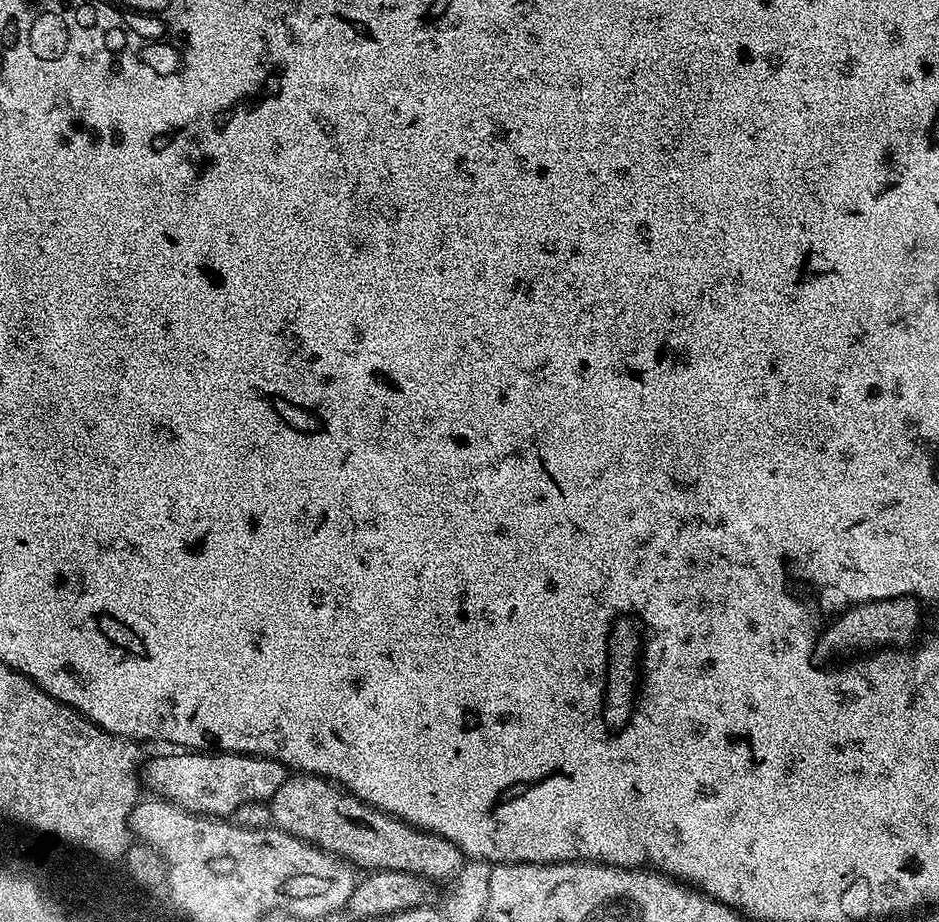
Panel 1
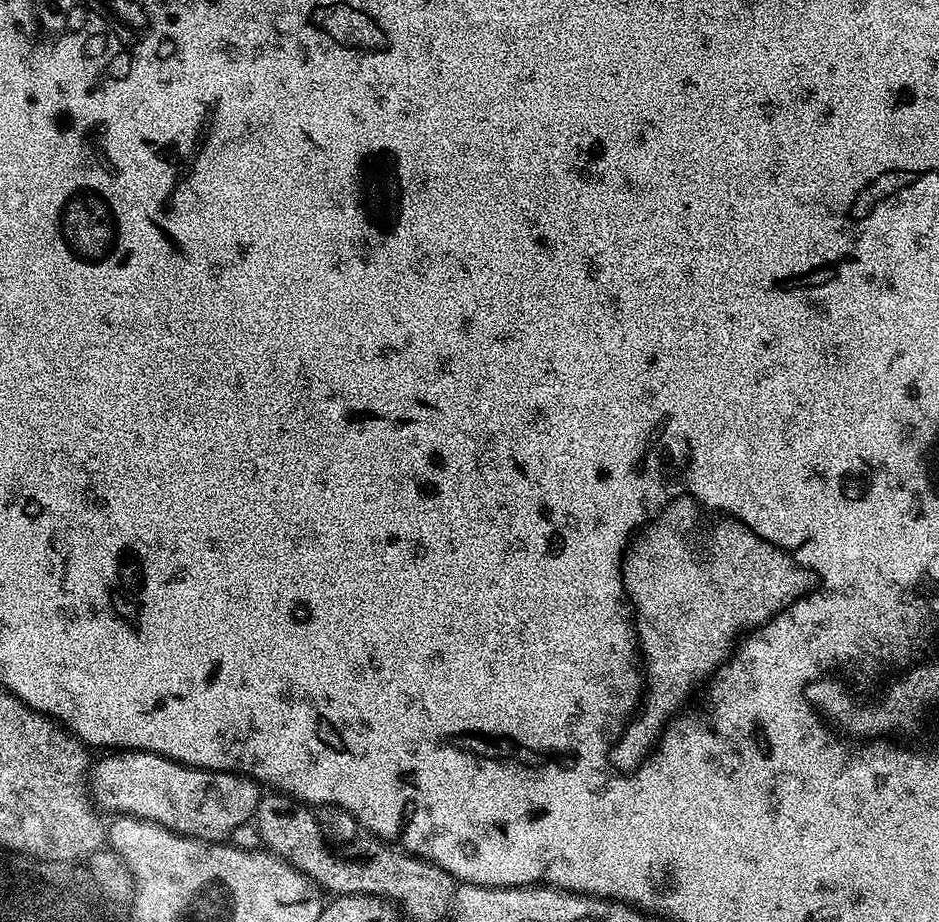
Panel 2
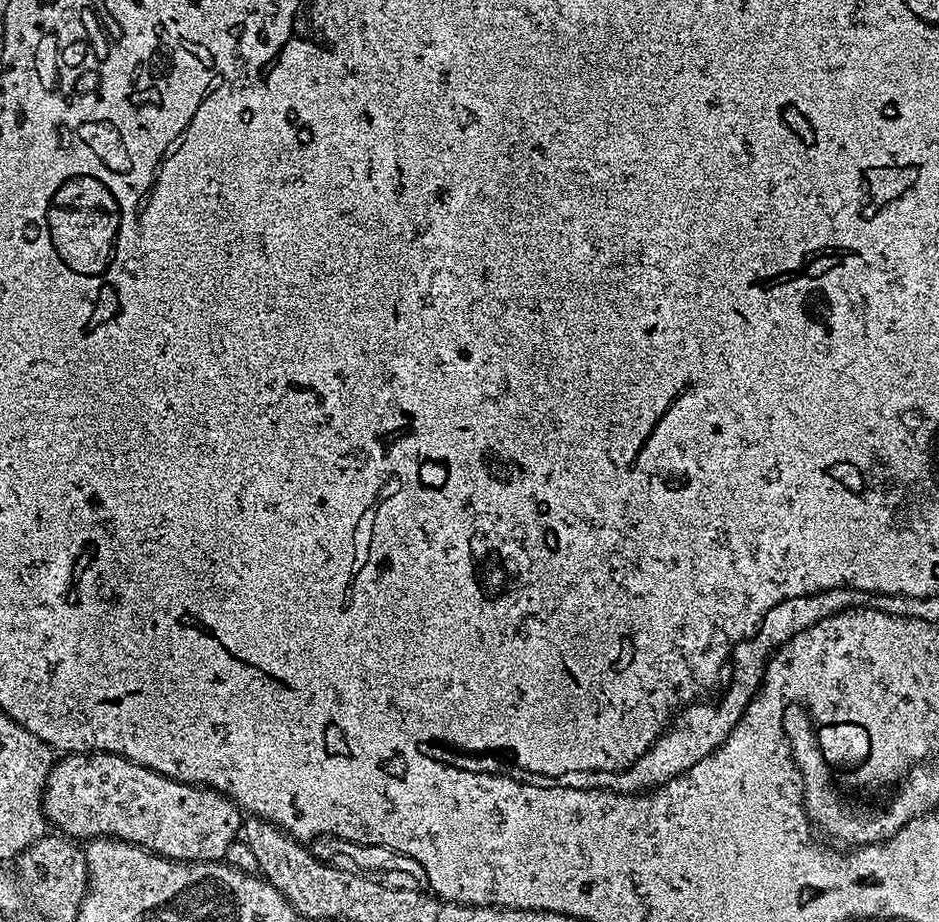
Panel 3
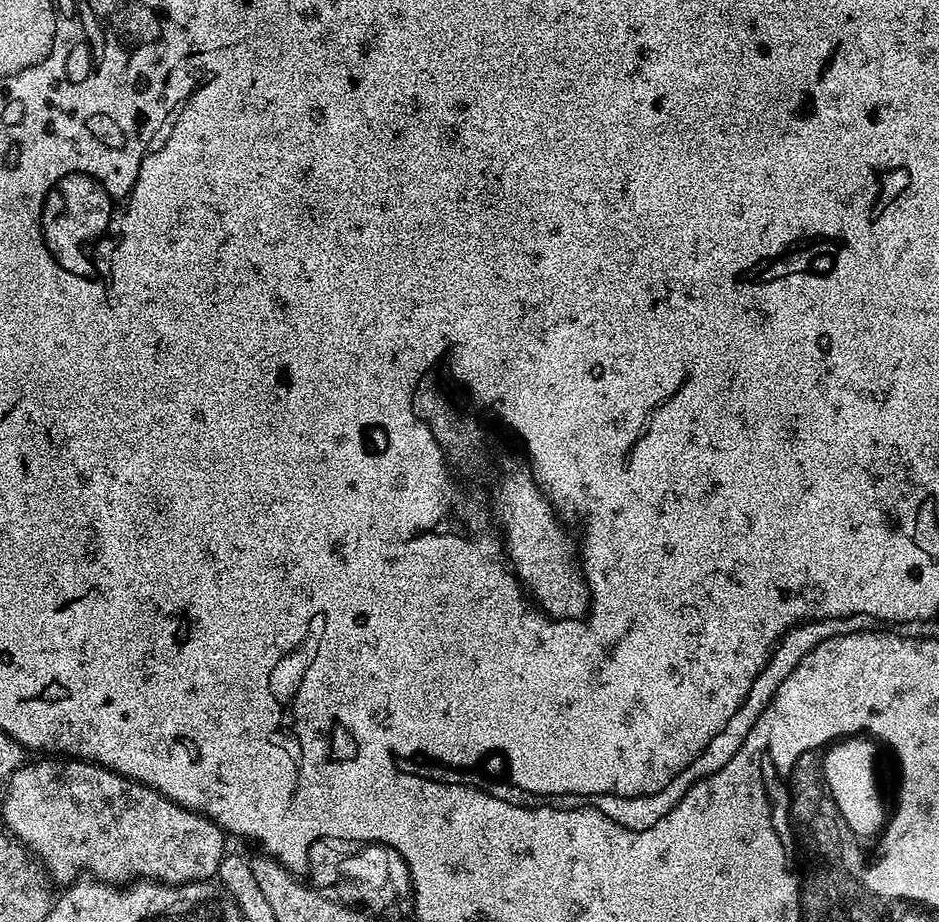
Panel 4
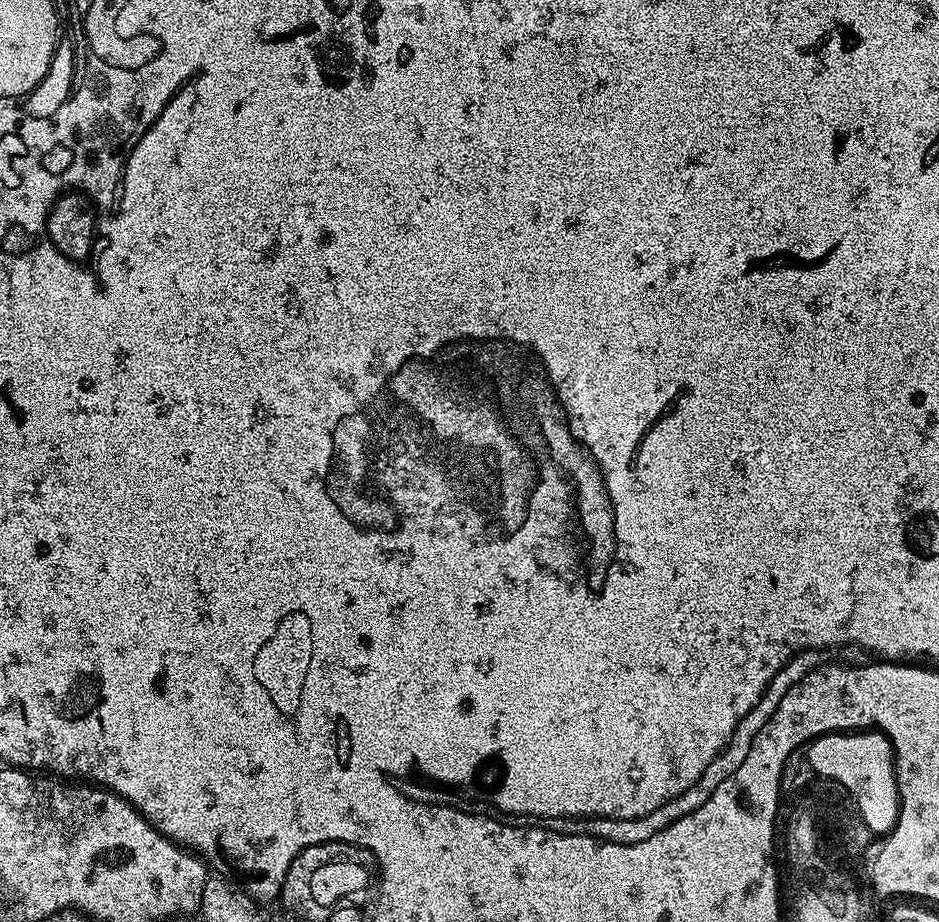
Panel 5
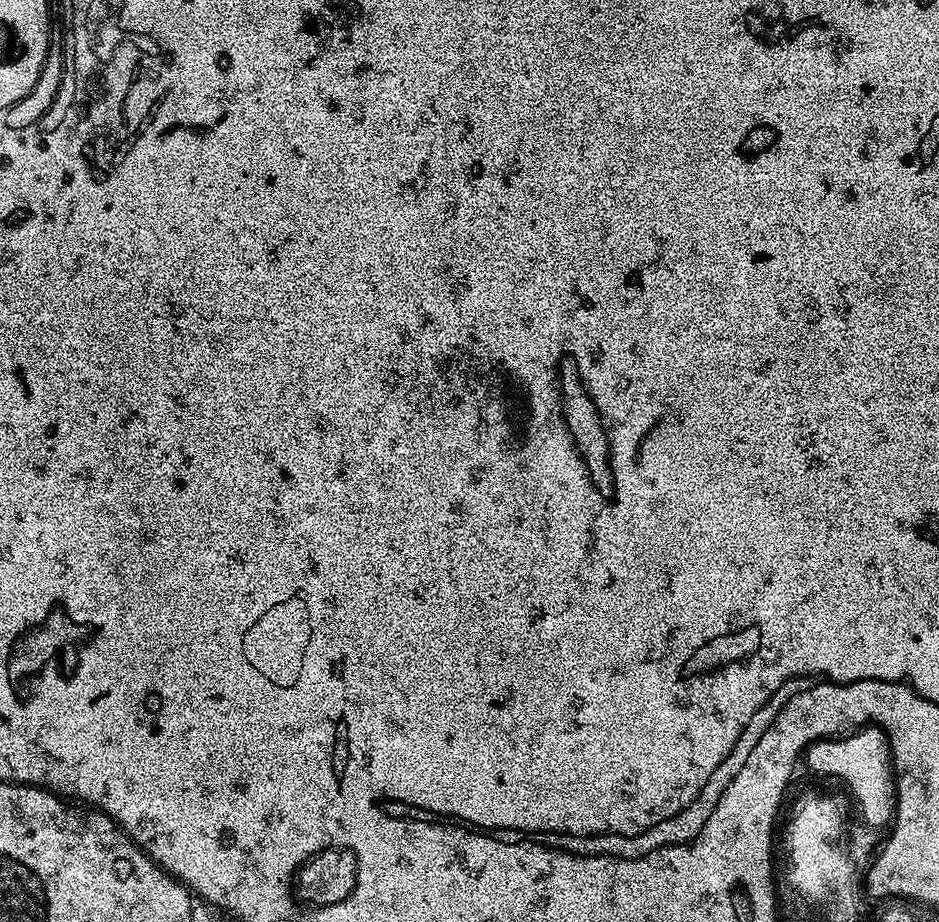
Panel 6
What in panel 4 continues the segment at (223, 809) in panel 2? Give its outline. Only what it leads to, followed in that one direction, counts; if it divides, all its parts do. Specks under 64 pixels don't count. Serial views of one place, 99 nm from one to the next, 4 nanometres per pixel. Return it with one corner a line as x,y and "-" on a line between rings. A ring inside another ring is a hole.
40,758
37,764
25,763
12,773
6,791
4,824
9,828
7,831
38,858
45,873
60,886
71,886
85,874
113,886
133,882
175,886
192,884
195,880
211,881
226,855
226,834
207,816
186,810
137,780
88,760

